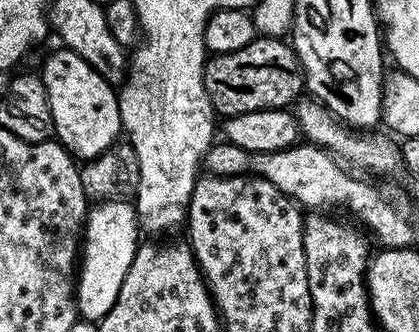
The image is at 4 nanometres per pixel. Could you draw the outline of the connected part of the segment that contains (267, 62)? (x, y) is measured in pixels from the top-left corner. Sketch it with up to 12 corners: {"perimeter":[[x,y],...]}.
{"perimeter":[[284,38],[211,55],[204,83],[225,119],[305,93]]}

